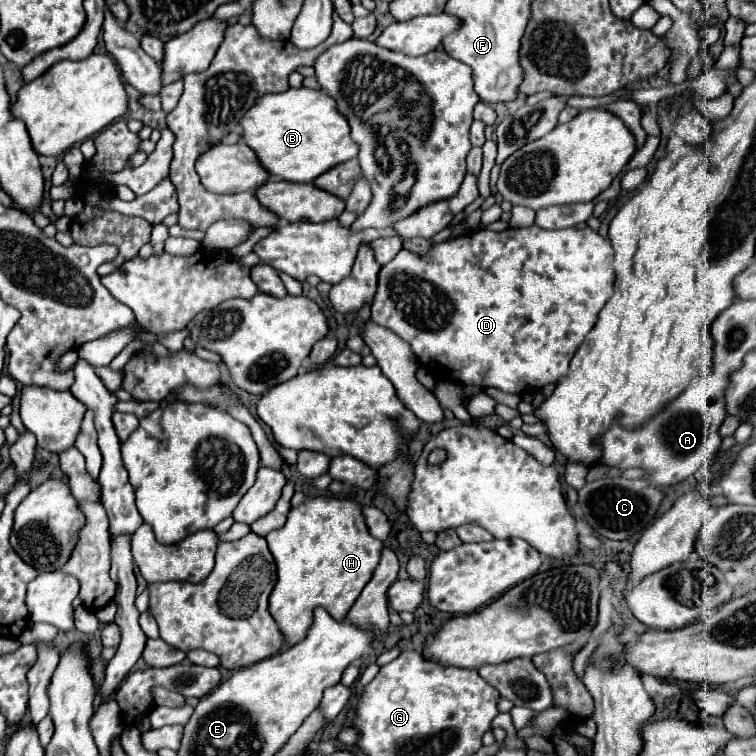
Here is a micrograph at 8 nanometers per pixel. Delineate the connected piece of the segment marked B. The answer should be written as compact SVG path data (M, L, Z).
M289 88L281 94L263 94L241 118L241 138L257 154L269 176L287 182L313 182L329 168L357 156L347 120L335 110L335 100L323 90Z

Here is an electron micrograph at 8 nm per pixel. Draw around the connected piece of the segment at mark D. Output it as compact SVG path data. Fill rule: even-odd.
M527 226L527 228L507 228L503 232L493 232L493 230L479 230L471 232L465 236L457 236L451 240L445 240L441 244L435 244L429 256L421 258L409 250L401 250L397 258L381 266L379 272L379 286L377 294L373 298L371 306L371 318L383 326L395 332L399 338L411 344L413 354L417 360L433 370L439 378L451 380L451 382L461 382L461 384L477 384L479 388L497 388L509 394L527 394L535 392L547 384L557 384L569 368L569 362L577 350L577 346L583 342L585 334L593 328L597 322L597 314L607 302L611 294L611 278L615 276L613 272L613 248L611 242L603 236L599 236L591 228L563 228L563 230L545 230L539 226Z

